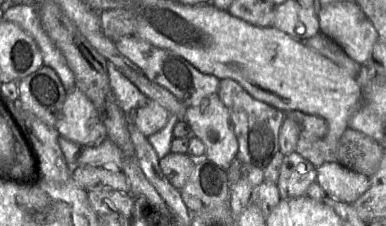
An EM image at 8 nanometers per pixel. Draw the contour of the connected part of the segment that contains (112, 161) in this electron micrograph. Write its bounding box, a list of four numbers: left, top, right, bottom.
[74,137,122,170]

